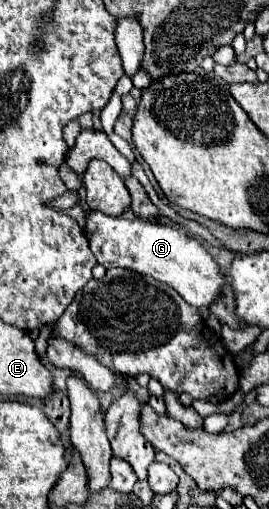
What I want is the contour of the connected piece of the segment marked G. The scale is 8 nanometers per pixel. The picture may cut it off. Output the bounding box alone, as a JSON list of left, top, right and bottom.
[85,210,227,308]

